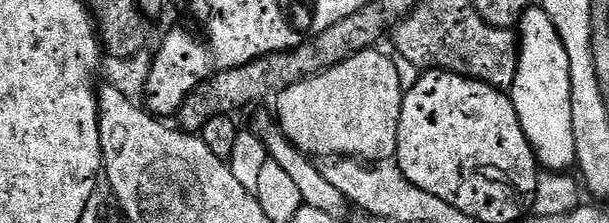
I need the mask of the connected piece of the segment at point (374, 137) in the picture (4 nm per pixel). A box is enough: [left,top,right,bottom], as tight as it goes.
[274,49,405,164]

